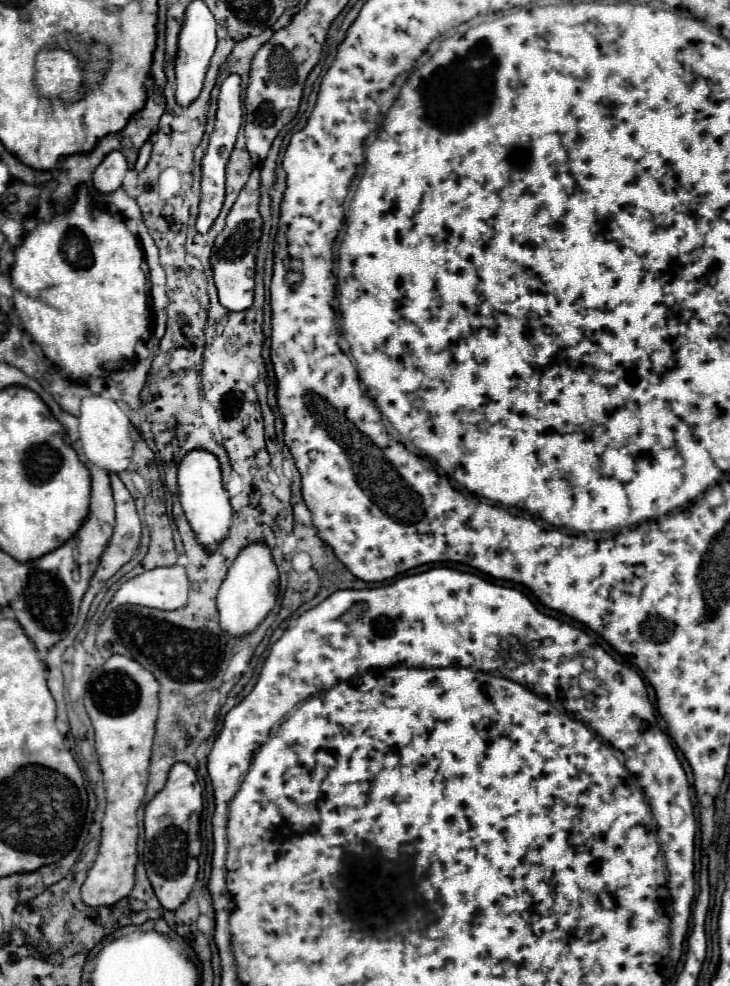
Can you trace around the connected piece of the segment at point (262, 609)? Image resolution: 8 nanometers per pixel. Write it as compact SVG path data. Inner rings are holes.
M250 544L246 546L238 558L232 562L220 592L218 592L218 620L222 630L226 630L232 638L242 638L266 618L266 614L274 608L278 594L278 570L270 556L270 550L266 544Z

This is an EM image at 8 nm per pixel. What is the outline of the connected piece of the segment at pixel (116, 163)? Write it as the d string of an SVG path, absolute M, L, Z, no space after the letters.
M112 150L102 160L102 164L94 170L94 186L100 192L114 192L116 188L122 186L126 170L128 170L128 164L124 154L120 150Z

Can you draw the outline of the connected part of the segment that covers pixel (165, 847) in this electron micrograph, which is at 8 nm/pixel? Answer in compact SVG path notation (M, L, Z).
M178 762L172 766L168 774L166 786L150 800L146 806L144 832L146 832L146 848L144 848L144 866L148 872L148 880L154 888L156 898L160 900L164 910L176 910L192 892L198 874L198 854L200 854L200 836L190 834L188 820L190 814L202 808L202 788L194 770Z

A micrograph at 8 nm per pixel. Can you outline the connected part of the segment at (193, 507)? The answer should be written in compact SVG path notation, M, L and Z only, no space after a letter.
M192 450L184 456L178 466L178 490L180 490L180 504L194 530L194 538L198 544L206 546L206 552L214 552L220 542L226 538L232 520L232 506L228 500L228 492L222 486L222 474L218 458L204 450Z

